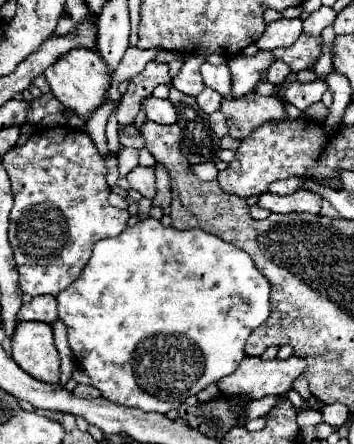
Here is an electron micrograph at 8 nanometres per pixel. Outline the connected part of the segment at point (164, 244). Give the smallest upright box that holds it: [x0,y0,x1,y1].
[58,218,270,414]

